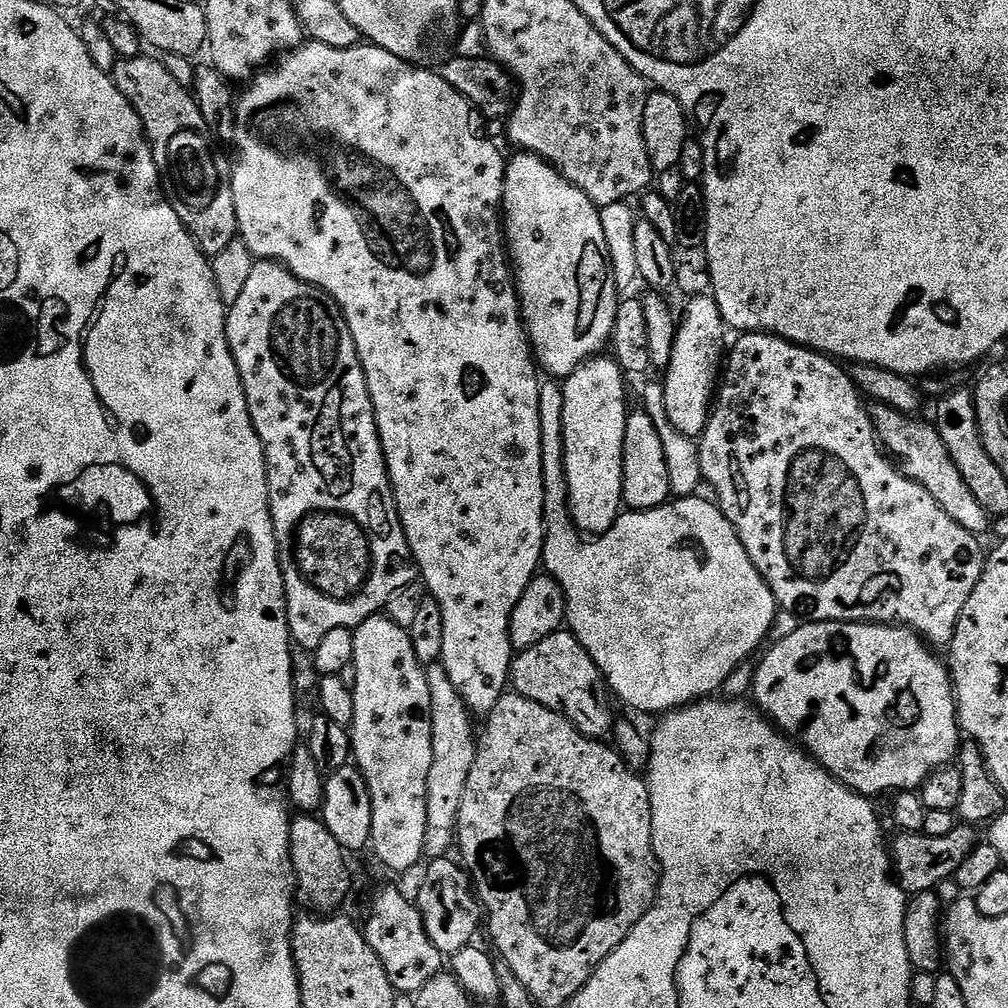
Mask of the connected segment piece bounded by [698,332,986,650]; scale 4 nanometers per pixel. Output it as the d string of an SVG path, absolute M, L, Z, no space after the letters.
M746 332L735 337L736 345L731 345L730 351L726 356L726 363L722 368L722 379L718 384L718 391L714 396L714 403L708 414L708 421L704 427L702 435L698 440L700 449L700 471L703 479L712 483L712 488L716 491L715 499L718 501L718 507L724 511L726 519L732 523L734 530L738 534L738 538L742 542L742 546L746 546L746 554L750 554L750 558L754 562L754 566L762 574L762 578L770 586L770 590L774 594L777 605L781 609L784 608L788 612L796 611L798 615L804 616L800 618L811 618L812 620L858 620L861 622L895 622L897 625L905 628L911 628L914 632L919 632L921 637L929 645L935 646L937 649L947 649L952 643L954 634L956 633L956 623L962 614L962 606L966 606L966 598L970 598L970 594L974 590L974 586L978 582L978 578L984 569L985 549L980 549L981 541L970 530L966 530L966 526L958 526L958 522L954 522L954 518L950 518L950 514L946 514L946 510L942 510L942 506L938 506L938 502L934 502L934 498L930 498L930 494L918 482L914 482L909 476L904 475L899 467L882 451L882 445L876 438L876 430L872 426L872 418L869 409L864 409L865 401L862 399L862 393L856 387L851 375L847 371L844 372L839 368L837 361L833 357L823 353L815 352L813 348L803 348L800 344L795 344L792 340L784 340L781 336L773 336L770 332Z

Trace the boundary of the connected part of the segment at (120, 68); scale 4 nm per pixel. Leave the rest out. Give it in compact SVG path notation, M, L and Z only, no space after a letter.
M141 54L129 60L117 59L110 73L118 90L122 90L130 106L134 106L149 144L167 145L168 140L180 131L207 133L206 118L202 118L202 110L198 110L195 95L189 89L178 86L170 70L166 70L163 59L156 59L151 60L147 54Z

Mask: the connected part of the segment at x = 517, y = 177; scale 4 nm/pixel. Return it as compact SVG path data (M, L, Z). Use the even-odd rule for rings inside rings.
M520 150L515 154L517 156L507 161L504 170L502 227L514 269L516 295L520 297L520 315L524 318L537 365L549 377L567 378L584 361L605 351L614 330L618 289L612 276L612 263L608 261L600 208L535 152Z

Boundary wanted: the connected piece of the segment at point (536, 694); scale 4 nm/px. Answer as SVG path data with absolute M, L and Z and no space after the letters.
M571 631L551 632L546 638L515 653L510 684L520 695L559 712L584 736L604 738L613 731L609 689L590 654Z

